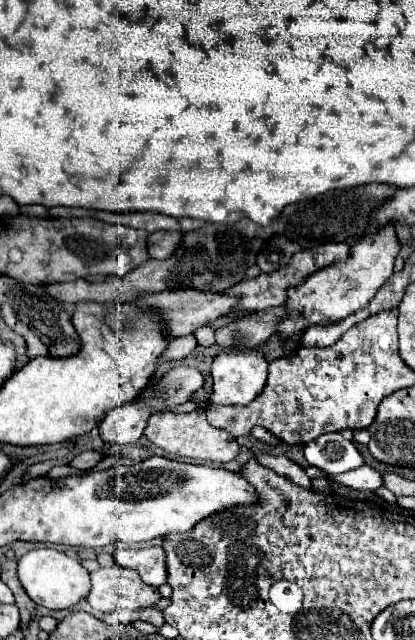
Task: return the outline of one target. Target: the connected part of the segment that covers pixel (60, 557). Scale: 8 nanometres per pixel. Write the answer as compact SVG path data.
M37 548L27 552L19 560L19 582L35 604L45 606L49 610L67 610L75 606L89 594L91 588L89 572L75 558L55 548Z

